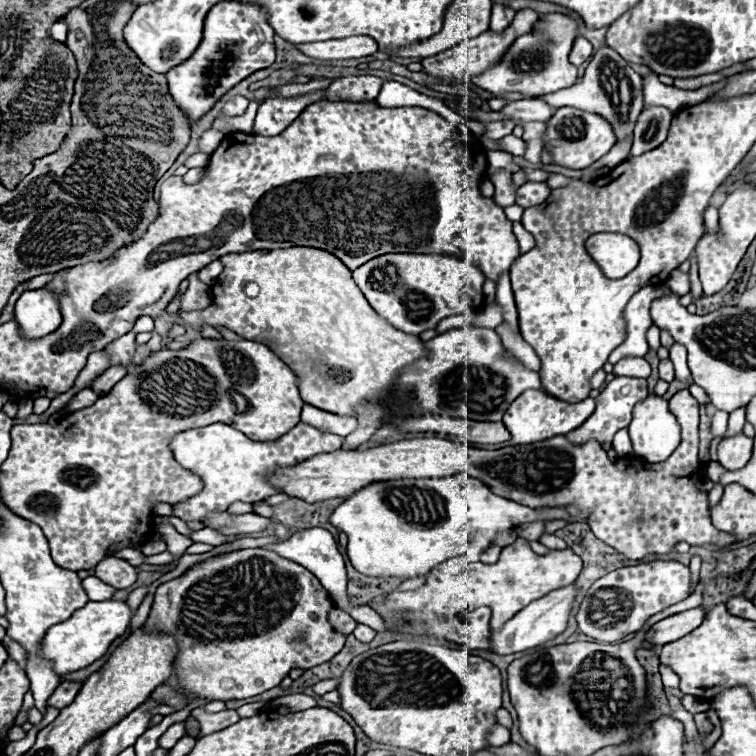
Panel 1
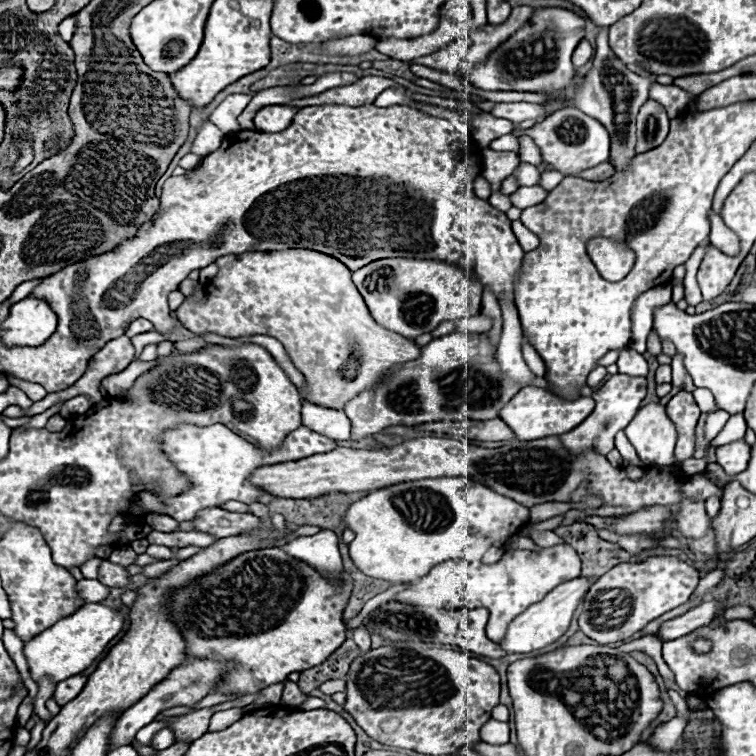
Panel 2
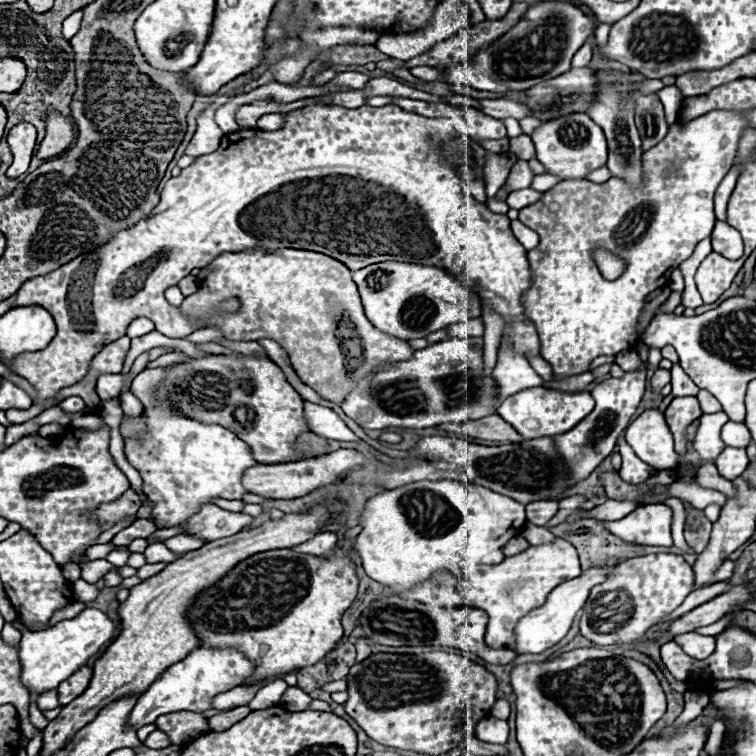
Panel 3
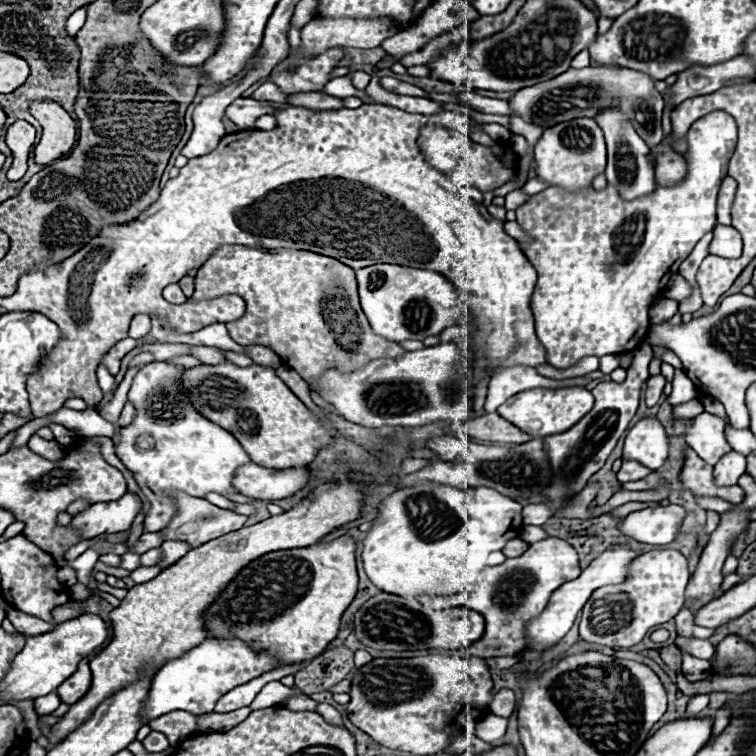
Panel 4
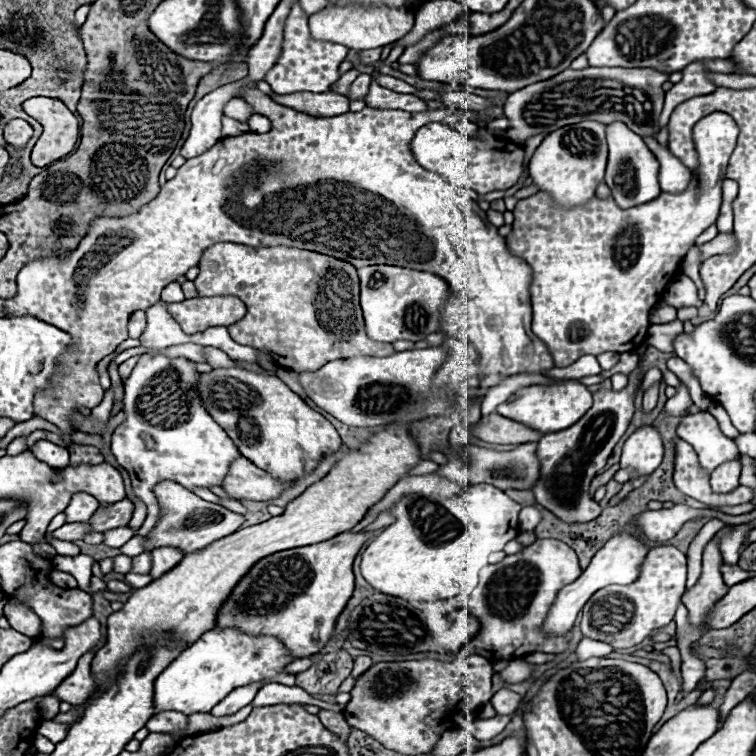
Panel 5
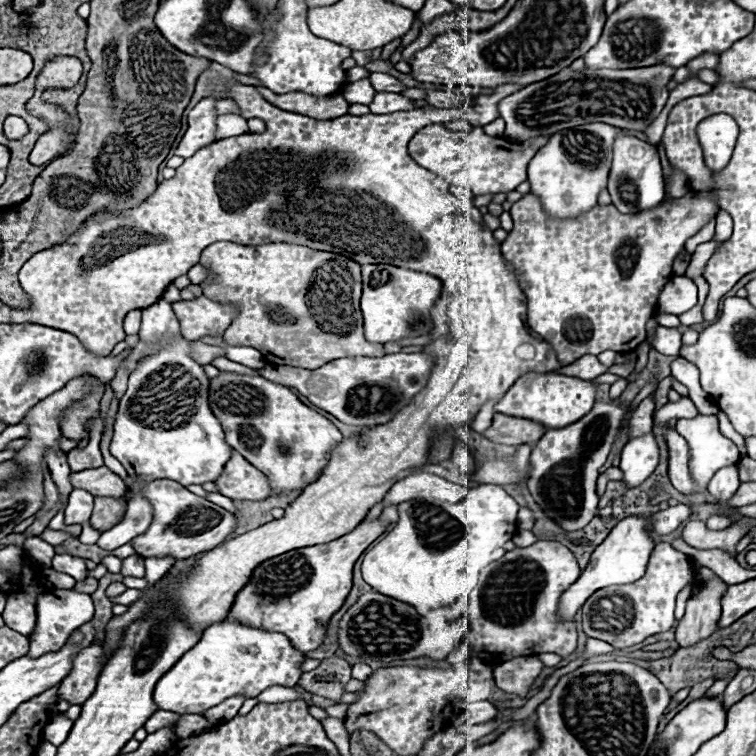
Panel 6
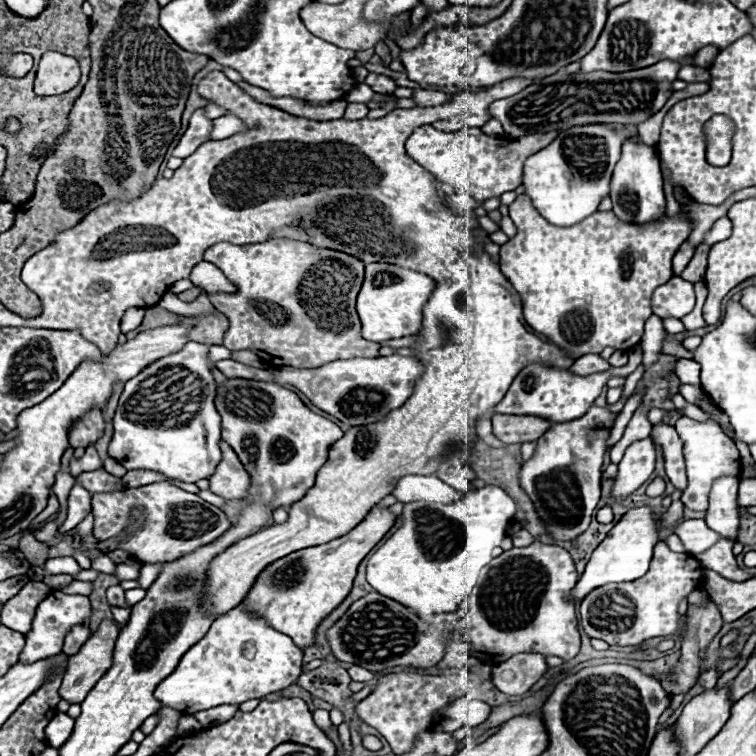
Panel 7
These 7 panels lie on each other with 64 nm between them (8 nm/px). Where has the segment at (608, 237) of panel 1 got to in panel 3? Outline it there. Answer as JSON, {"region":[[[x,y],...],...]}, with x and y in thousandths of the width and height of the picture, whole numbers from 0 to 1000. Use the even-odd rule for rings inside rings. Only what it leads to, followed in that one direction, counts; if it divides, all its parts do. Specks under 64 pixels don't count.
{"region":[[[786,328],[783,339],[796,365],[802,365],[802,370],[815,370],[817,362],[823,362],[823,357],[828,354],[828,344],[823,344],[820,339],[812,339],[812,333],[802,333],[802,328]]]}

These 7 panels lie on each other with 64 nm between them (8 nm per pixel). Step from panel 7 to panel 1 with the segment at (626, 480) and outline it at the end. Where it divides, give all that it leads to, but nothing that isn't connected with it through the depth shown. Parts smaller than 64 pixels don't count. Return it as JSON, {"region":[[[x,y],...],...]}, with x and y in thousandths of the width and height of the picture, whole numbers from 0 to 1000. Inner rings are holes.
{"region":[[[860,521],[849,532],[841,534],[839,553],[831,563],[831,571],[833,571],[836,587],[839,587],[841,603],[847,603],[847,606],[852,606],[854,611],[862,611],[862,614],[878,611],[881,606],[886,606],[886,601],[897,593],[897,587],[902,582],[899,561],[894,556],[894,550],[886,545],[884,529],[878,529],[876,524],[868,524],[868,521]]]}

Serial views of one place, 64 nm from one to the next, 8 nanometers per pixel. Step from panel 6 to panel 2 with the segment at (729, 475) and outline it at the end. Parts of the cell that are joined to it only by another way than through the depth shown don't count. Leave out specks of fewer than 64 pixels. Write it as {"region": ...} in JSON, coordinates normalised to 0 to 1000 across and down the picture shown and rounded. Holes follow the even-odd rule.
{"region":[[[976,582],[976,585],[950,590],[947,593],[947,606],[950,606],[950,614],[963,627],[976,627],[976,624],[987,622],[987,616],[989,616],[992,590],[989,590],[987,582]]]}

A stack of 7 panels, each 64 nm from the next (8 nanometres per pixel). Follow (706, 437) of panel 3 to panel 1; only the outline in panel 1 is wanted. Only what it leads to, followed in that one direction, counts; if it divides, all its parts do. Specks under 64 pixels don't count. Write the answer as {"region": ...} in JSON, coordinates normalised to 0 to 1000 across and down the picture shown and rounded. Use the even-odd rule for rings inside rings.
{"region":[[[950,542],[942,553],[942,574],[944,577],[958,577],[963,569],[963,545]]]}

